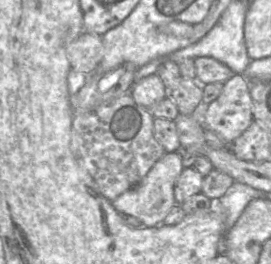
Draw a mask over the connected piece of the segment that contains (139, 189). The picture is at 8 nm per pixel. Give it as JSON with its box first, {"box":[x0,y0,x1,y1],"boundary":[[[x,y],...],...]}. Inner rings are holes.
{"box":[112,152,183,227],"boundary":[[[166,152],[137,185],[112,201],[113,207],[119,213],[125,213],[139,219],[147,227],[162,224],[172,207],[177,204],[174,197],[174,187],[183,169],[181,152]]]}

